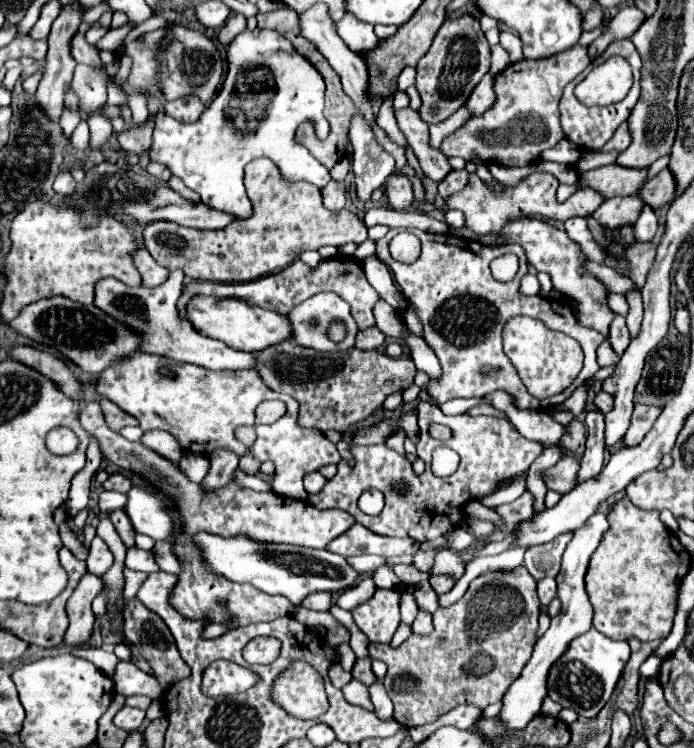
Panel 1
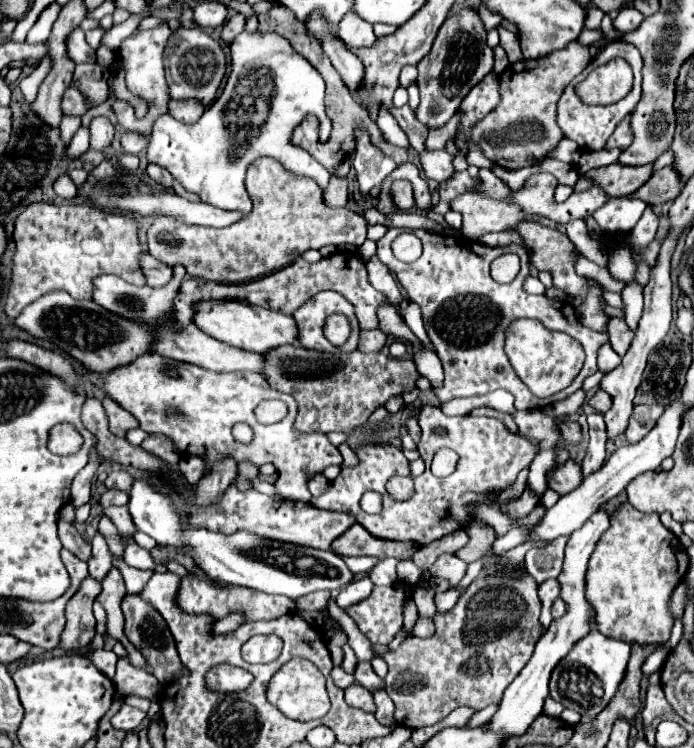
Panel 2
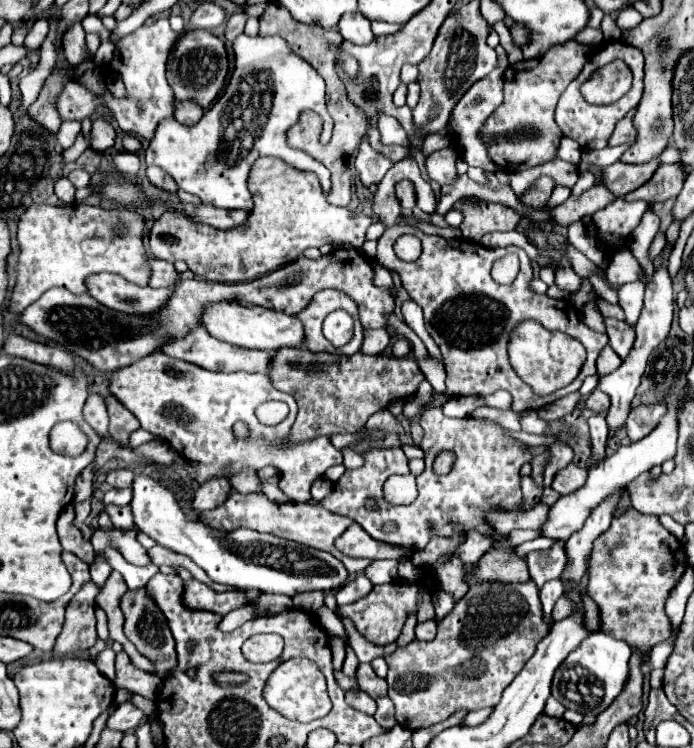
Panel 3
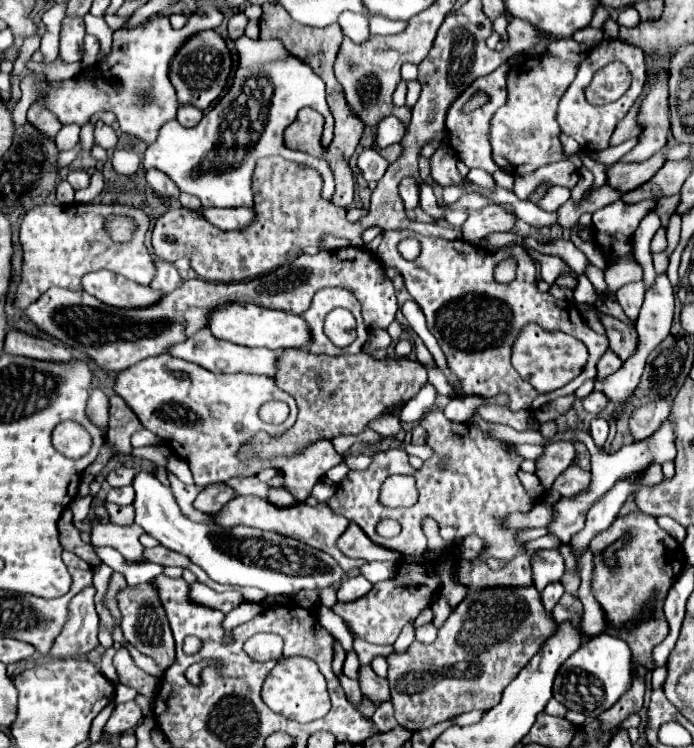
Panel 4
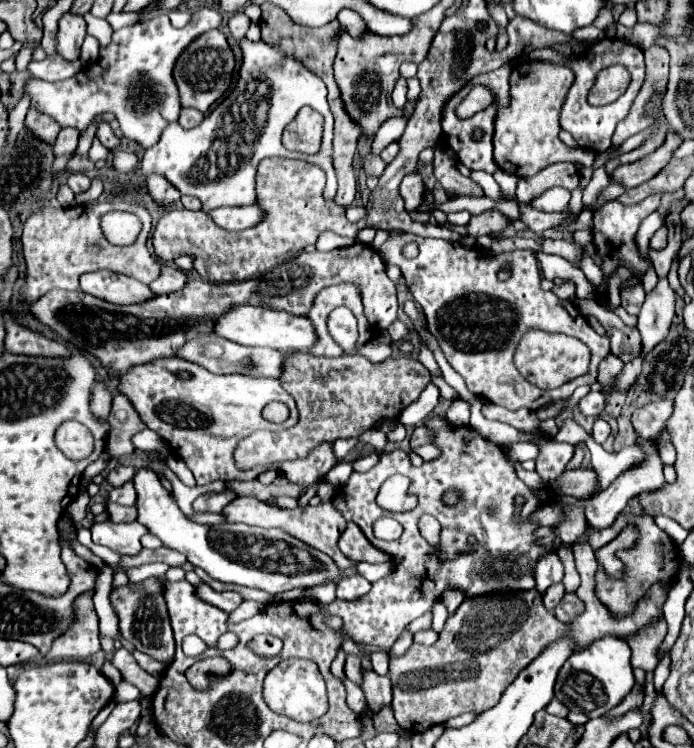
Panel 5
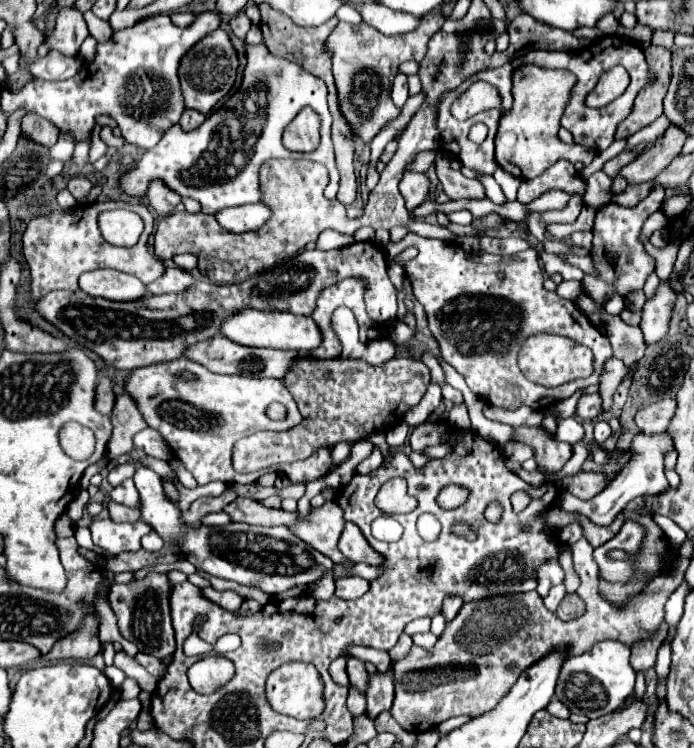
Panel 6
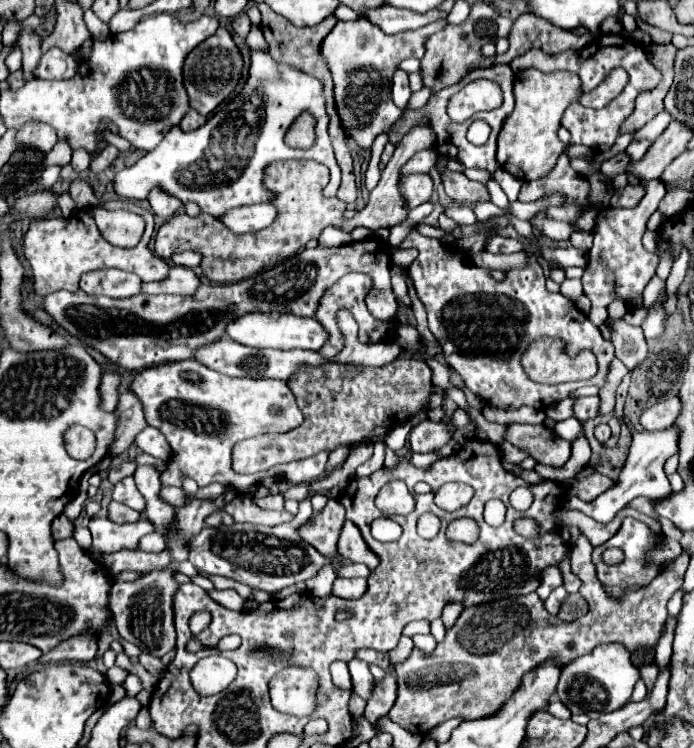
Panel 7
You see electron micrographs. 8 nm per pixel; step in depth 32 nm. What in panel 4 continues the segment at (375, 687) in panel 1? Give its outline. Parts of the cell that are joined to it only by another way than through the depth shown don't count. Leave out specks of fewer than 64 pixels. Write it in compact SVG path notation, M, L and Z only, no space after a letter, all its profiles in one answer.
M390 702L380 704L378 710L374 712L372 720L374 720L374 724L376 724L376 728L378 728L380 732L390 732L392 728L398 726L398 722L396 722L396 718L394 718L394 708L392 708Z

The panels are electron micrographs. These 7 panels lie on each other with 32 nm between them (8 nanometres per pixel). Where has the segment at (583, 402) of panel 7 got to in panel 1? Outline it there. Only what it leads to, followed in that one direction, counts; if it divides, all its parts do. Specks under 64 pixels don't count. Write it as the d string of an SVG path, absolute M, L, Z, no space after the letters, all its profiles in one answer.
M598 392L596 394L596 398L594 398L594 406L596 406L596 410L600 410L602 414L606 414L606 412L610 412L612 410L612 406L614 406L614 398L610 396L610 394L606 394L606 392Z

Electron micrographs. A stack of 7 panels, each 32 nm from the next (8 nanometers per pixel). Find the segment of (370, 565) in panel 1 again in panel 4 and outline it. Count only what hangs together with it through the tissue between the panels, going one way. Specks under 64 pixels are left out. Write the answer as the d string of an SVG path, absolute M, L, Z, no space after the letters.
M236 496L232 498L218 514L216 514L216 524L220 526L236 526L236 524L246 524L246 526L254 526L254 528L260 528L260 530L276 530L284 536L290 536L294 540L300 540L304 544L310 544L312 548L316 550L322 550L322 552L328 552L340 566L348 570L358 570L362 564L366 562L360 562L360 559L348 558L344 556L338 548L336 548L336 540L340 538L340 534L346 530L348 526L348 520L336 512L330 512L328 504L320 502L316 506L310 506L310 504L296 504L292 508L278 508L274 504L270 504L268 500L262 500L258 496Z

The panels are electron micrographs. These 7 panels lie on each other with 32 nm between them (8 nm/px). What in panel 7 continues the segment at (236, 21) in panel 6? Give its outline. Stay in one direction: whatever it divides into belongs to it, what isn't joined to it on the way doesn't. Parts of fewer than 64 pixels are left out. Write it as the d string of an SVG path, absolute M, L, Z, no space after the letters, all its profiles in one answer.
M244 12L232 20L232 28L234 28L234 32L236 32L238 36L242 36L242 38L248 36L250 26L252 26L252 24L250 24L250 20L248 20L248 16L246 16Z

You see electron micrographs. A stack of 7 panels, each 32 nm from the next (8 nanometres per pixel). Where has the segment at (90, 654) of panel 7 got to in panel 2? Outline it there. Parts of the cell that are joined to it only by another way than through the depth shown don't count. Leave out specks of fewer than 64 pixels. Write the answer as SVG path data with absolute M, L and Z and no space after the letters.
M88 576L82 588L70 598L66 604L66 628L60 636L58 650L62 652L78 652L86 648L96 634L96 618L92 614L94 598L100 594L100 582Z

